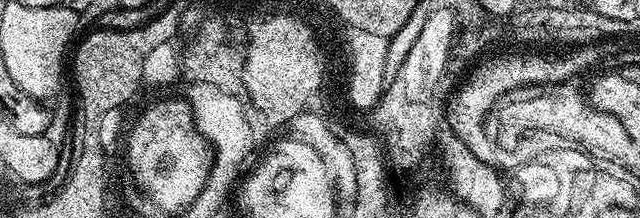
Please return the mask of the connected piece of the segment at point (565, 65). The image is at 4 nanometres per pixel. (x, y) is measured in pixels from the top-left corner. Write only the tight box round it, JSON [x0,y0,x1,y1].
[461,45,603,172]

